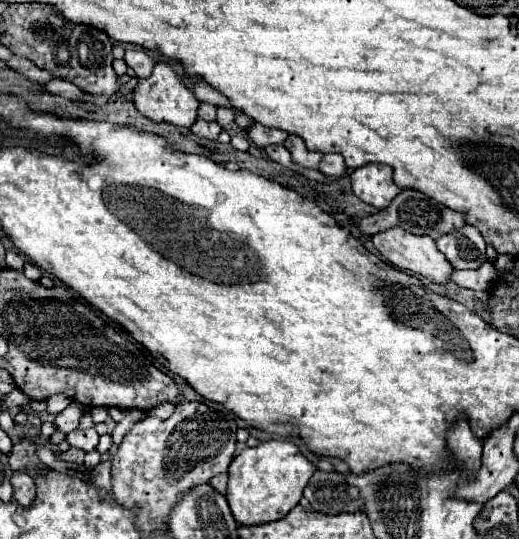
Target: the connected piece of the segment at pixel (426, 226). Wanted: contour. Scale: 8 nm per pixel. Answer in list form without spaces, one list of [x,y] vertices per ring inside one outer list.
[[[402,190],[396,200],[386,208],[386,210],[380,210],[376,212],[374,216],[366,216],[360,220],[358,228],[368,234],[368,236],[374,236],[374,234],[380,234],[380,232],[386,232],[388,228],[404,228],[406,232],[410,234],[416,234],[416,236],[430,236],[434,240],[438,240],[442,234],[448,234],[448,232],[454,232],[458,228],[462,228],[466,222],[464,222],[464,214],[460,212],[454,212],[450,208],[446,208],[444,204],[438,204],[436,200],[428,198],[426,194],[422,192],[416,192],[416,190]]]

